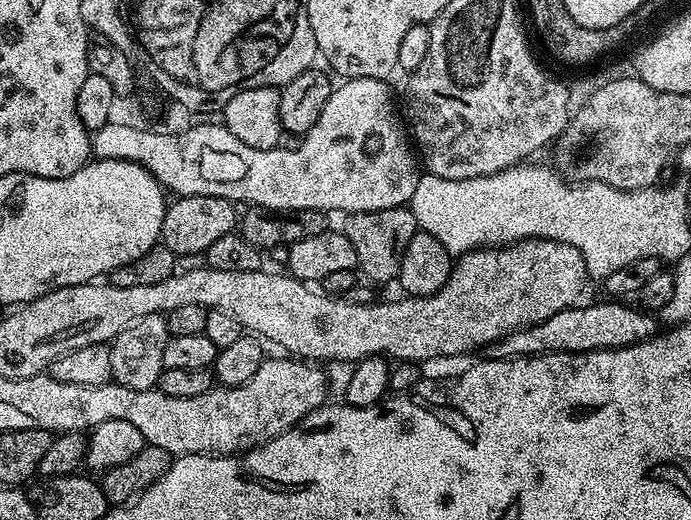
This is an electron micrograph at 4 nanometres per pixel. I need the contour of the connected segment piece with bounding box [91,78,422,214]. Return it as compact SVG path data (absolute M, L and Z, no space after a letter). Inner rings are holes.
M358 78L357 80L345 79L341 86L333 87L330 98L326 102L326 106L322 106L322 115L319 116L318 122L314 122L314 126L299 141L300 144L296 149L284 148L285 146L277 146L266 150L258 150L254 146L246 146L246 142L238 142L238 138L234 138L234 134L230 134L230 130L220 125L196 125L192 124L188 130L182 133L170 133L165 130L159 132L151 132L151 127L133 128L125 126L114 126L107 124L91 133L92 138L92 156L97 160L125 160L126 162L134 162L138 166L146 169L160 184L161 188L169 193L181 196L221 196L227 200L235 202L240 206L255 206L258 208L269 208L272 212L297 212L298 210L318 210L325 214L333 214L332 212L340 212L339 214L347 214L349 212L373 212L374 210L390 210L391 208L405 207L411 201L414 194L414 186L418 186L422 172L418 167L418 156L414 151L413 145L410 143L409 133L406 131L405 125L402 123L402 116L396 113L396 104L392 101L392 92L388 89L390 86L388 80L375 80L374 78Z

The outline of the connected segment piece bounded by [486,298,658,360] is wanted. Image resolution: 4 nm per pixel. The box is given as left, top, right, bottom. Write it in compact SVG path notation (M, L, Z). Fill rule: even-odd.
M605 299L605 304L581 303L574 308L558 310L546 322L531 324L525 328L514 330L488 345L486 356L489 360L511 360L518 356L545 356L551 352L597 352L598 350L614 350L622 346L634 346L638 342L648 340L657 335L658 320L655 315L631 308L628 302L617 302Z

